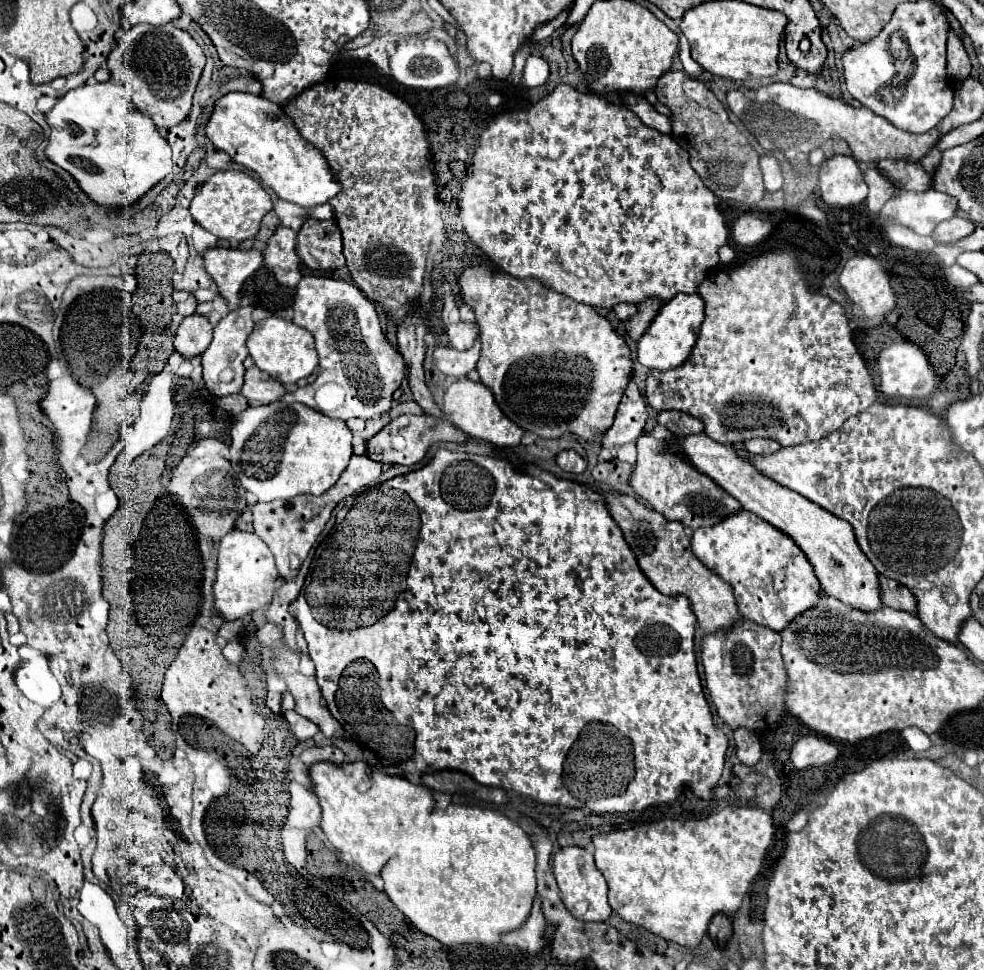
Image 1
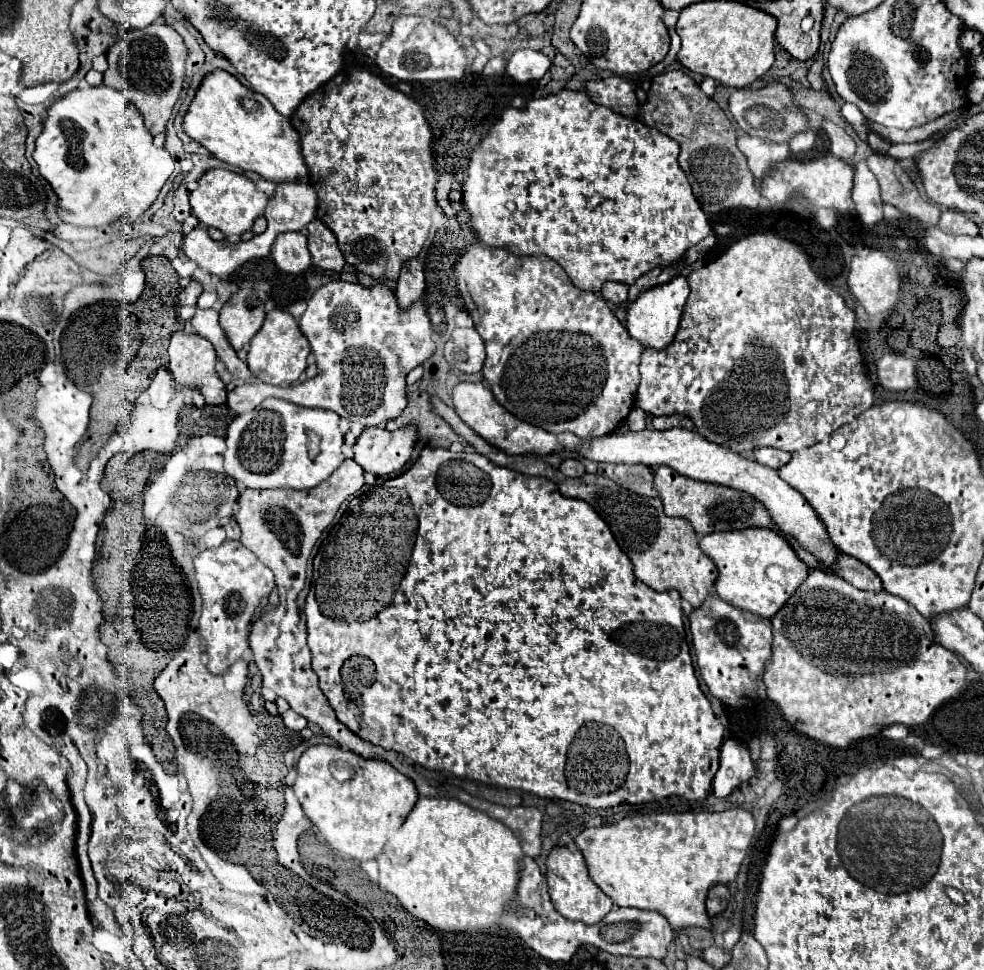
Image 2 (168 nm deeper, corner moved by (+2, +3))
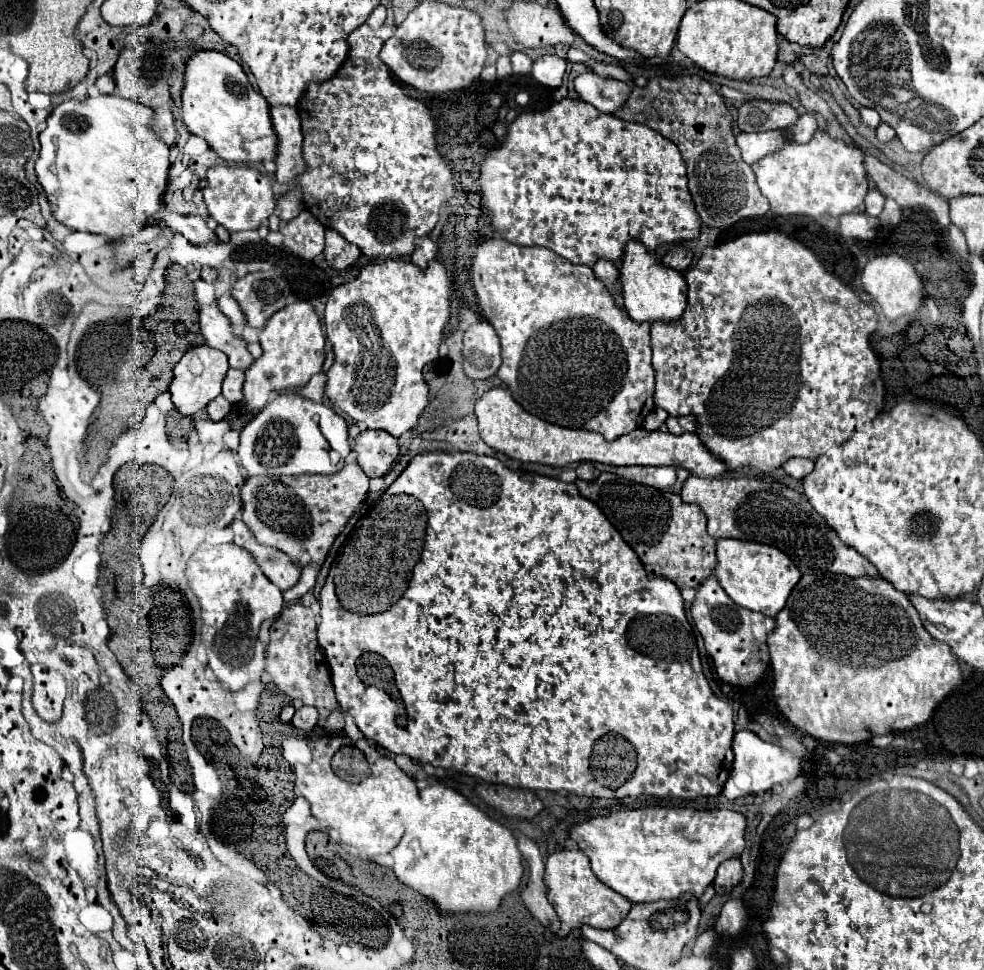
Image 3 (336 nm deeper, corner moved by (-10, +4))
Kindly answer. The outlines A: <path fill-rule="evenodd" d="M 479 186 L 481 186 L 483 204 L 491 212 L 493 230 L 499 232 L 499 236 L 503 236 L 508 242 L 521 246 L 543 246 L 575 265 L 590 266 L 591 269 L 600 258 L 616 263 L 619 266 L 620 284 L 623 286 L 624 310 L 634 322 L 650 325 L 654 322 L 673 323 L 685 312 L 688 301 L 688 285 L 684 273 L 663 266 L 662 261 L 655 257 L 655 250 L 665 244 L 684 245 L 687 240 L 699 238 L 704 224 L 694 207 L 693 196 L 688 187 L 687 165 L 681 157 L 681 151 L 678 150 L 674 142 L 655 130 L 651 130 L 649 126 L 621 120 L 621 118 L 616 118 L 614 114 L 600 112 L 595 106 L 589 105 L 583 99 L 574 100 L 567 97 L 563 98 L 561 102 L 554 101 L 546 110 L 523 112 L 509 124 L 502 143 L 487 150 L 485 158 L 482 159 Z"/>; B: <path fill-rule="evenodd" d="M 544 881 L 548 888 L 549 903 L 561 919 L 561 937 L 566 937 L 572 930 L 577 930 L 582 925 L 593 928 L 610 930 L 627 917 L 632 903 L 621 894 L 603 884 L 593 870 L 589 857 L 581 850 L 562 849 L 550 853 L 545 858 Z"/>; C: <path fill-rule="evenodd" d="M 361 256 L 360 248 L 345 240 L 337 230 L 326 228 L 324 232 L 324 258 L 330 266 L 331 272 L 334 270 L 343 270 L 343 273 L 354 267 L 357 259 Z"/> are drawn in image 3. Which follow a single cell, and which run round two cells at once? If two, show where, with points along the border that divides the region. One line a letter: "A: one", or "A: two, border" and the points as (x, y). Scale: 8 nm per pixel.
A: two, border (654, 253), (638, 240), (630, 240), (624, 248), (624, 254), (619, 265)
B: one
C: one

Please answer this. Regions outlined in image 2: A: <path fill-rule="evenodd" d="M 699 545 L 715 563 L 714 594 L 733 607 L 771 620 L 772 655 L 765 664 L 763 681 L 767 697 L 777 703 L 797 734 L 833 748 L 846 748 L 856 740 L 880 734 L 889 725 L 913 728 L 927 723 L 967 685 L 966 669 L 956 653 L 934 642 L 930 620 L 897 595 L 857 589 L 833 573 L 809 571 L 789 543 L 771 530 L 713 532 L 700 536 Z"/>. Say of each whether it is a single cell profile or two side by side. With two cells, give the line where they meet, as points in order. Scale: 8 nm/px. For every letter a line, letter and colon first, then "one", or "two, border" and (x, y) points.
A: two, border (810, 571), (784, 605), (769, 619)

